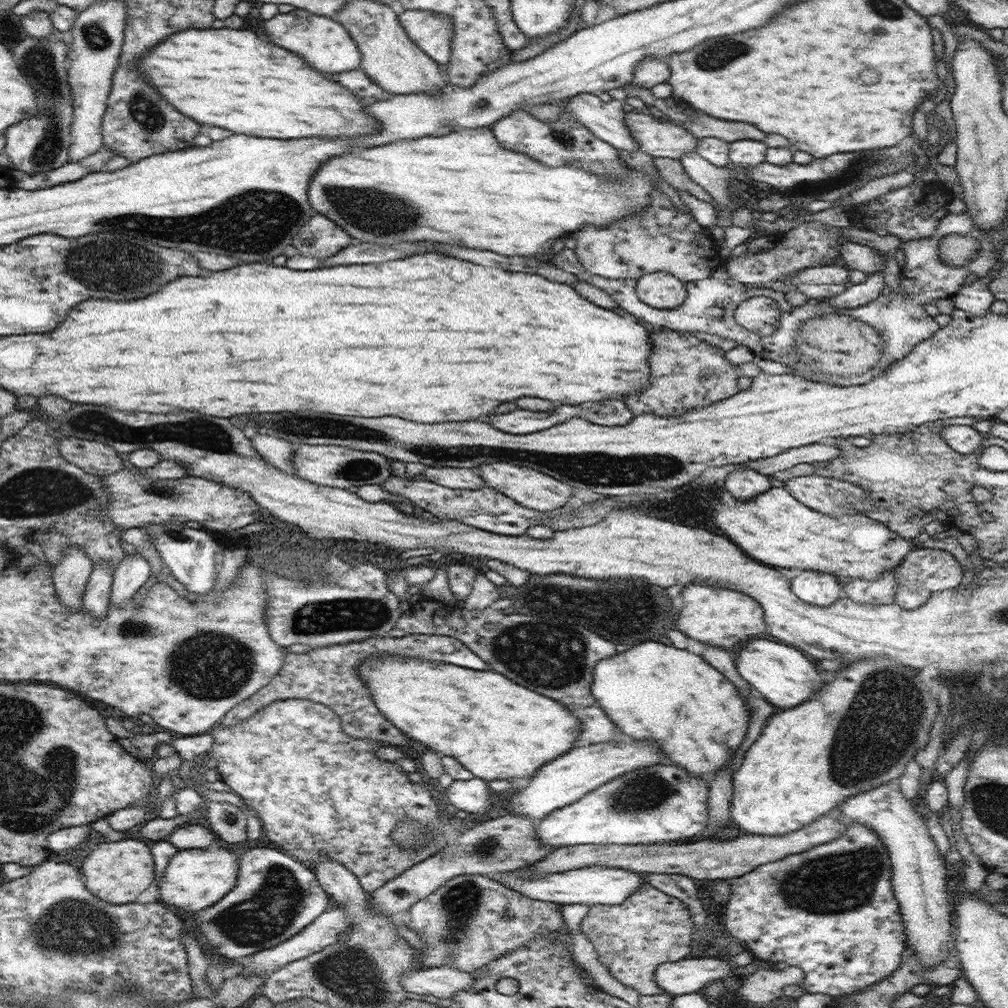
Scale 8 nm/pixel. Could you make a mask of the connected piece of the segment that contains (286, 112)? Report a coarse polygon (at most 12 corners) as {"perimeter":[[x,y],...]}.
{"perimeter":[[252,30],[178,32],[142,72],[248,136],[360,138],[350,90]]}

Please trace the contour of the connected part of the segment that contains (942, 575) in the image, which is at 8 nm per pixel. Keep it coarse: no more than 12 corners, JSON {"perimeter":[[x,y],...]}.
{"perimeter":[[914,548],[896,567],[894,603],[922,606],[957,588],[958,560],[946,550]]}

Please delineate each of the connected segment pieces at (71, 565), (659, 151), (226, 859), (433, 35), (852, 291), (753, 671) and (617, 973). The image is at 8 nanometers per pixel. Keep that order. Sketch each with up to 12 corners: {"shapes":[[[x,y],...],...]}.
{"shapes":[[[78,546],[53,570],[62,606],[80,610],[94,564]],[[641,110],[624,122],[640,150],[680,160],[698,138],[684,125]],[[222,846],[172,856],[166,905],[203,911],[236,886],[238,854]],[[405,10],[408,37],[438,65],[449,63],[454,30],[448,16]],[[878,271],[825,302],[836,308],[864,306],[889,292]],[[752,640],[736,668],[785,710],[826,686],[814,662],[772,640]],[[644,883],[591,905],[580,929],[609,974],[664,994],[654,971],[689,956],[688,905]]]}

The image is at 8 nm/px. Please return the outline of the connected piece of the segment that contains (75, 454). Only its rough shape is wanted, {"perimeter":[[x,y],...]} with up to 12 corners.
{"perimeter":[[64,437],[66,461],[103,478],[125,468],[102,442]]}

